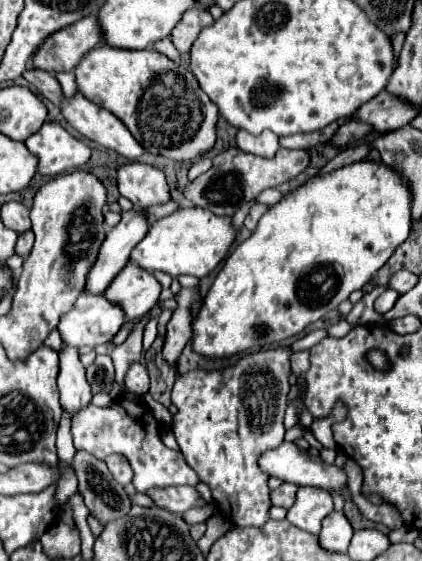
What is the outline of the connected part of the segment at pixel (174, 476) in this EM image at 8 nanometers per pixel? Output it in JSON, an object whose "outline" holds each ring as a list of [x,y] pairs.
{"outline":[[[120,397],[106,407],[96,407],[90,403],[72,417],[72,437],[76,449],[84,447],[98,455],[98,459],[104,459],[110,453],[124,455],[132,465],[132,483],[138,493],[148,491],[148,487],[168,487],[182,483],[195,486],[200,482],[196,471],[192,471],[192,467],[188,467],[188,463],[184,461],[184,455],[180,451],[168,449],[162,443],[160,425],[152,411],[142,405],[142,401]]]}

